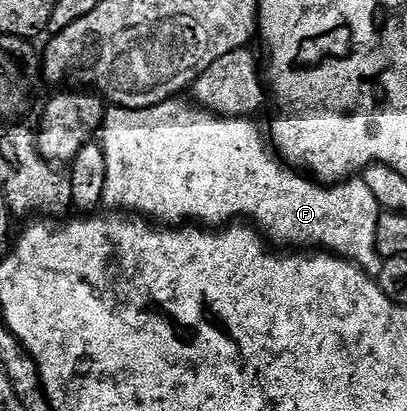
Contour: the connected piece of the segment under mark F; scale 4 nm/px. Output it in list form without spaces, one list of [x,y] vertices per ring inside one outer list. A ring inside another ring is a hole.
[[[168,100],[144,110],[116,106],[104,113],[101,131],[105,152],[104,207],[120,206],[123,209],[120,211],[142,216],[155,224],[187,223],[222,228],[243,219],[258,227],[264,239],[276,247],[318,248],[346,258],[366,274],[377,276],[381,272],[385,261],[377,252],[377,220],[381,207],[362,177],[320,184],[314,177],[284,165],[269,145],[264,127],[262,130],[250,117],[223,118],[196,108],[190,101],[179,101],[183,100]]]

